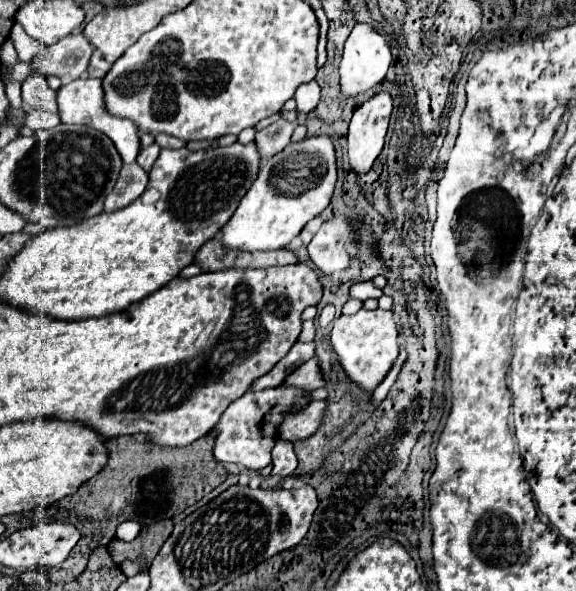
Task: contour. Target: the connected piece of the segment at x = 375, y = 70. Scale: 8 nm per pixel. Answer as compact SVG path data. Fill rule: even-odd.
M355 25L349 39L345 41L345 51L343 59L339 65L339 75L341 75L341 93L345 97L355 97L359 93L365 93L379 85L385 79L385 73L391 63L391 51L387 41L369 25Z

